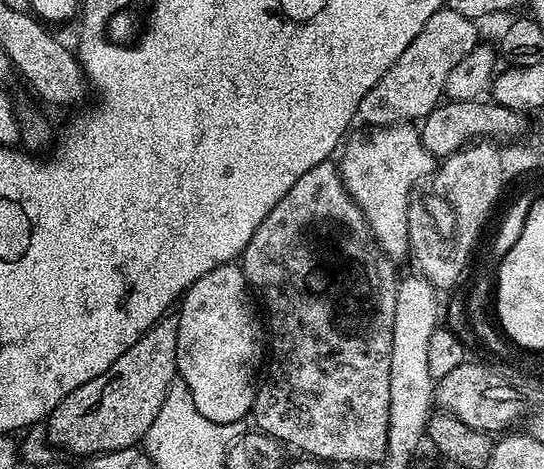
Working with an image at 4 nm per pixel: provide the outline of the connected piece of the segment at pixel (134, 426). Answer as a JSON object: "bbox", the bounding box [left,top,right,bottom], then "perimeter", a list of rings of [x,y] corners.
{"bbox":[45,313,178,453],"perimeter":[[[164,313],[162,319],[137,339],[97,379],[81,383],[77,391],[69,391],[45,419],[45,436],[56,450],[68,449],[71,453],[116,453],[122,449],[135,449],[146,438],[161,403],[172,381],[176,380],[178,316]]]}

